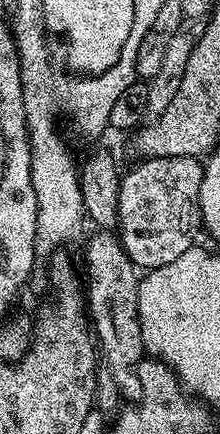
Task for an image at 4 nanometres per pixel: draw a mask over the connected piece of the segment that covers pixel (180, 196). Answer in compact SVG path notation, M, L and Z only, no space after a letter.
M162 157L161 159L144 159L133 169L132 172L125 174L120 181L120 192L118 193L118 238L121 245L126 249L132 264L138 269L151 269L170 265L170 261L175 261L177 257L182 257L186 249L190 249L197 242L196 230L201 230L200 222L200 190L202 189L202 177L204 176L204 163L200 159L191 159L190 157Z

